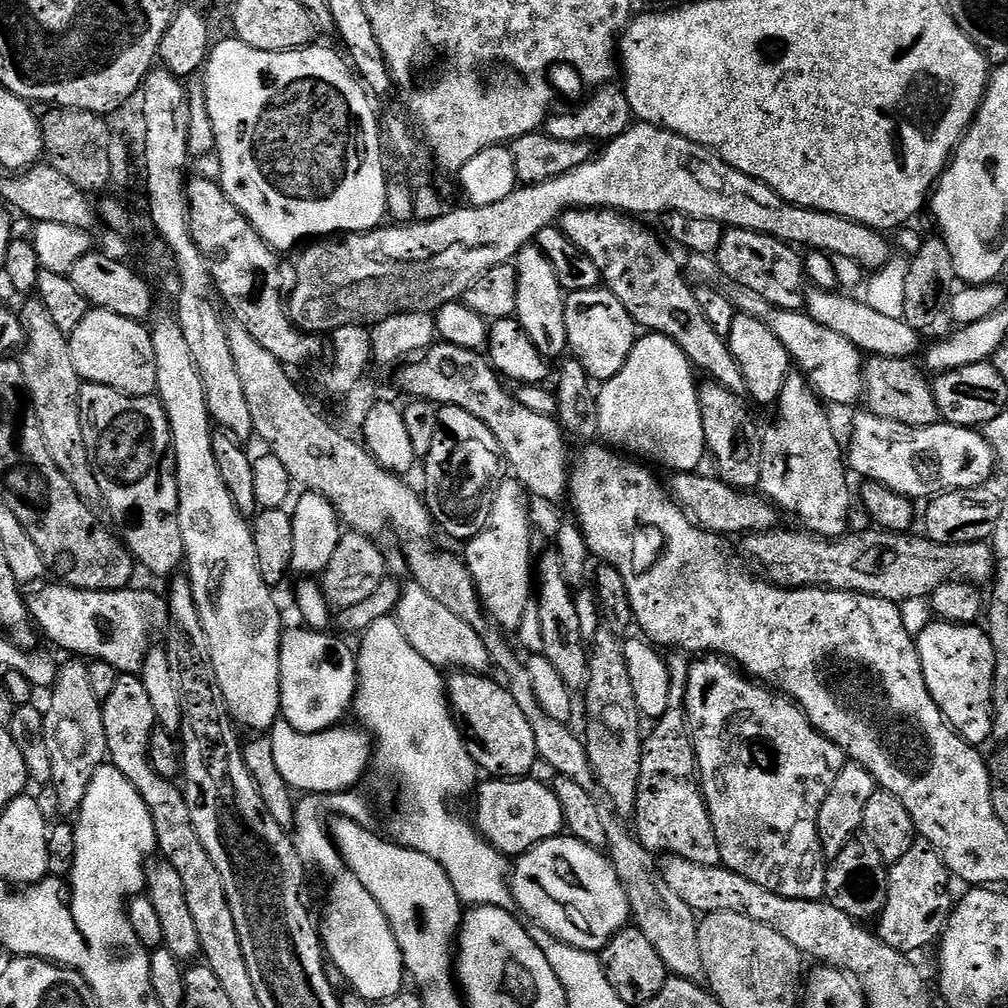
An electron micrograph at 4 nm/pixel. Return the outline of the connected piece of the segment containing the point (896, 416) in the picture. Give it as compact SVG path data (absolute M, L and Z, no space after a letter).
M868 356L864 361L864 395L867 411L890 418L906 426L930 426L941 423L940 407L932 389L929 373L915 359Z

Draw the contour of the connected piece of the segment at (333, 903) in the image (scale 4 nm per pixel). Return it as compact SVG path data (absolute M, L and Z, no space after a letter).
M343 871L331 881L332 889L328 892L328 905L324 908L324 921L319 921L318 931L322 941L323 951L327 959L336 963L336 968L348 979L353 993L363 996L369 1002L379 1002L394 998L402 991L406 984L404 959L400 953L398 942L390 930L390 922L386 922L386 914L374 902L370 890L358 882L358 878L350 871Z

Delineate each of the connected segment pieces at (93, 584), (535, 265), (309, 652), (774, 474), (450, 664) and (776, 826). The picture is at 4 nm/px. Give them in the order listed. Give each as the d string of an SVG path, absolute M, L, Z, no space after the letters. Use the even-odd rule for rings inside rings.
M53 471L51 475L52 500L48 500L48 512L44 512L44 516L36 516L36 512L24 508L24 504L16 504L14 509L14 512L20 512L18 522L22 522L26 534L34 538L34 546L42 550L49 573L71 588L91 592L116 592L119 588L129 587L133 583L134 561L123 539L96 520L92 513L95 511L76 493L74 486L70 486L66 474Z
M529 246L516 256L516 274L518 276L518 306L515 319L520 321L522 330L534 342L534 346L549 362L556 362L568 352L566 338L566 310L564 309L564 287L554 278L554 268L546 262L546 254L535 246Z
M307 626L292 628L280 638L280 716L288 723L293 733L301 736L313 736L315 732L324 732L341 723L344 711L353 707L356 698L358 673L356 670L356 652L343 644L336 634L327 636L324 630L313 630Z
M789 371L786 382L782 386L782 394L775 409L776 421L763 433L764 449L762 450L762 474L759 491L776 505L781 513L789 512L801 520L807 531L817 536L833 538L845 535L849 531L848 511L854 504L854 488L848 485L849 469L846 467L846 452L842 440L836 437L836 428L828 417L829 409L808 384L803 372Z
M408 582L408 585L405 583L401 587L400 601L394 615L406 642L410 642L410 646L414 646L414 650L418 650L418 654L422 654L422 658L426 658L426 662L430 662L434 667L481 674L489 671L492 659L478 630L462 622L462 618L458 618L458 614L453 614L448 607L442 606L438 598L426 594L422 586Z
M696 658L691 661L688 669L688 688L684 691L684 711L688 717L688 734L692 737L692 745L696 748L696 767L698 769L698 779L700 782L700 790L704 794L704 801L708 807L708 813L712 819L714 826L714 834L718 838L718 846L720 847L720 864L725 868L734 870L734 874L742 874L742 878L750 878L750 882L758 882L758 886L766 886L766 890L774 890L774 894L782 894L782 898L798 898L799 900L824 900L826 890L826 861L824 859L824 851L820 845L820 835L818 834L818 814L822 810L822 802L826 802L826 794L830 794L830 786L834 786L834 778L838 778L838 774L843 770L846 763L844 751L837 746L830 738L826 738L808 721L808 715L805 714L803 708L792 699L791 696L784 695L779 690L773 690L771 687L765 686L760 682L748 682L752 684L736 684L736 680L732 676L704 676L703 659Z

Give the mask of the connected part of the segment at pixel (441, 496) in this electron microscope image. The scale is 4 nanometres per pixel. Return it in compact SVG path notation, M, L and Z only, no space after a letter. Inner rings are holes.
M444 406L440 408L440 433L434 438L434 446L430 454L423 461L424 464L424 488L422 495L425 504L428 505L428 512L433 521L448 536L453 536L459 542L473 540L478 533L486 526L486 518L490 514L490 506L494 502L496 485L500 483L506 472L504 453L500 451L498 438L490 434L488 427L474 414L466 414L458 406Z

